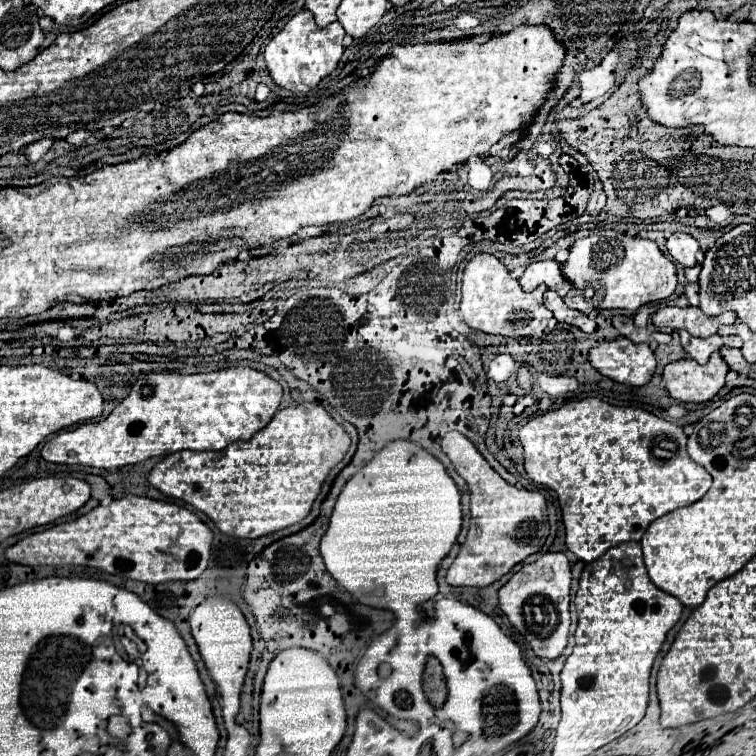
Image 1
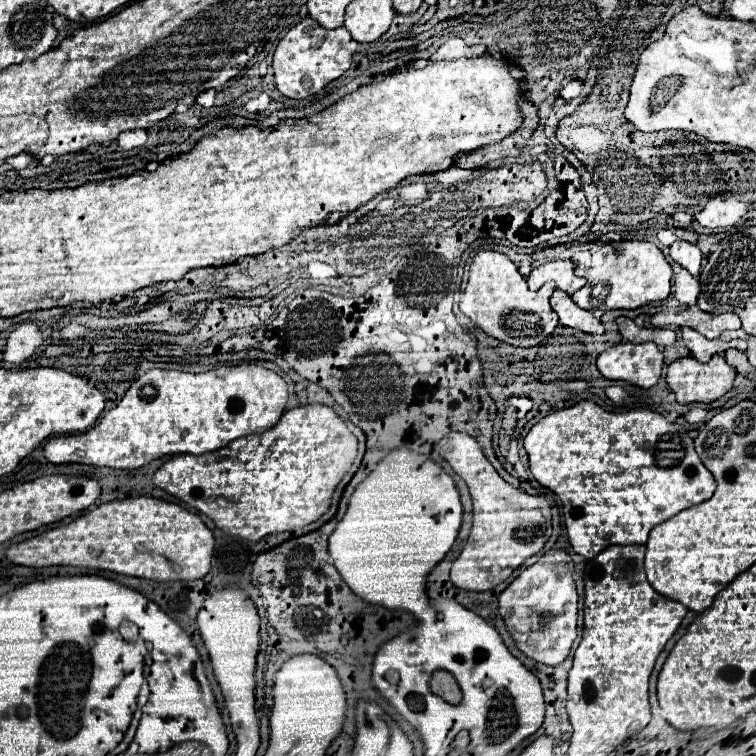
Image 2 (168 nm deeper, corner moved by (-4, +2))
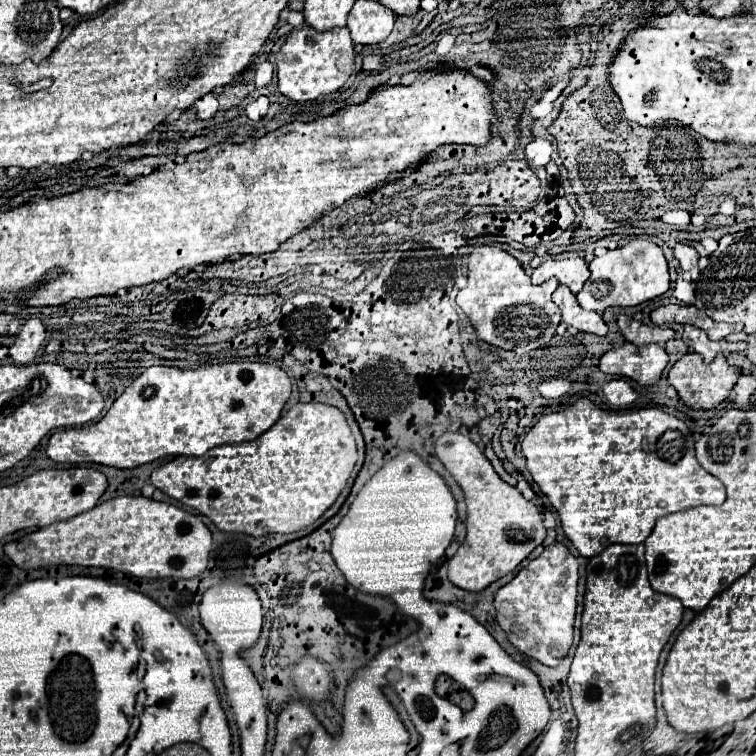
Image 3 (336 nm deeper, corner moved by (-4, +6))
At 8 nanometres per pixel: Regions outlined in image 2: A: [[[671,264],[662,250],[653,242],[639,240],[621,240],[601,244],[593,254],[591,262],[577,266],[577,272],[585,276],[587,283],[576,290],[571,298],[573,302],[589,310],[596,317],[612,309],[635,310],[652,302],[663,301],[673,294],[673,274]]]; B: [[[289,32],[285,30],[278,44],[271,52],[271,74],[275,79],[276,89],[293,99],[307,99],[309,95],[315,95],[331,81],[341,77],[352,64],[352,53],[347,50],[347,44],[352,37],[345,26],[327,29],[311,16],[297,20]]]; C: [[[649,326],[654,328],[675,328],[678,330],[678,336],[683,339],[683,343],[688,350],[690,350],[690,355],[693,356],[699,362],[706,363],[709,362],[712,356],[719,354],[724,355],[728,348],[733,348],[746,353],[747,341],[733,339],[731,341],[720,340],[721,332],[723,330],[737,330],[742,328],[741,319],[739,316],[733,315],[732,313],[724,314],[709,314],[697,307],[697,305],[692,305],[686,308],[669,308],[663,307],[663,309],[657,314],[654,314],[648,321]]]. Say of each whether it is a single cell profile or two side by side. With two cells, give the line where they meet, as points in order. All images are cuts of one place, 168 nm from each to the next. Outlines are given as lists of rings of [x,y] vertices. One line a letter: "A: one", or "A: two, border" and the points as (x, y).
A: one
B: one
C: two, border (678, 330), (683, 326), (688, 326), (710, 339), (718, 338)

